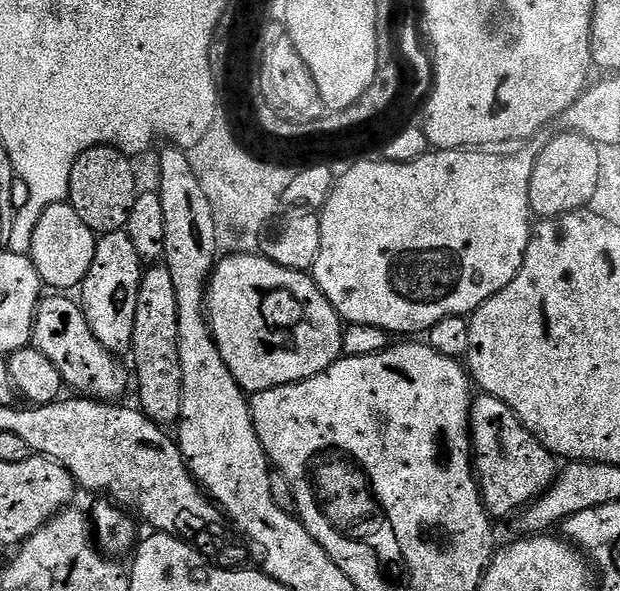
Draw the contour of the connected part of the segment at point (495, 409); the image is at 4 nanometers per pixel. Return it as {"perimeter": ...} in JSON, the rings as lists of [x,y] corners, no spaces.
{"perimeter":[[[479,393],[473,399],[470,407],[470,440],[478,485],[491,519],[513,519],[539,494],[544,493],[560,473],[559,459],[526,431],[516,412],[512,412],[504,400],[491,394]]]}

